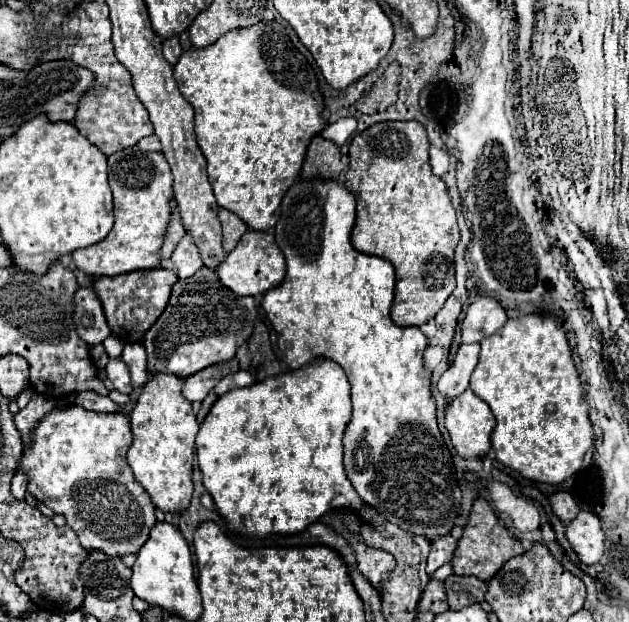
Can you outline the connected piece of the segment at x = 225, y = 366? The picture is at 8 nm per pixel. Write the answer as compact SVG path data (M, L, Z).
M230 359L226 363L216 363L216 365L210 365L190 377L184 379L184 389L182 389L182 395L188 399L188 401L202 401L208 391L214 389L214 385L228 373L236 373L238 371L238 361L236 359Z

